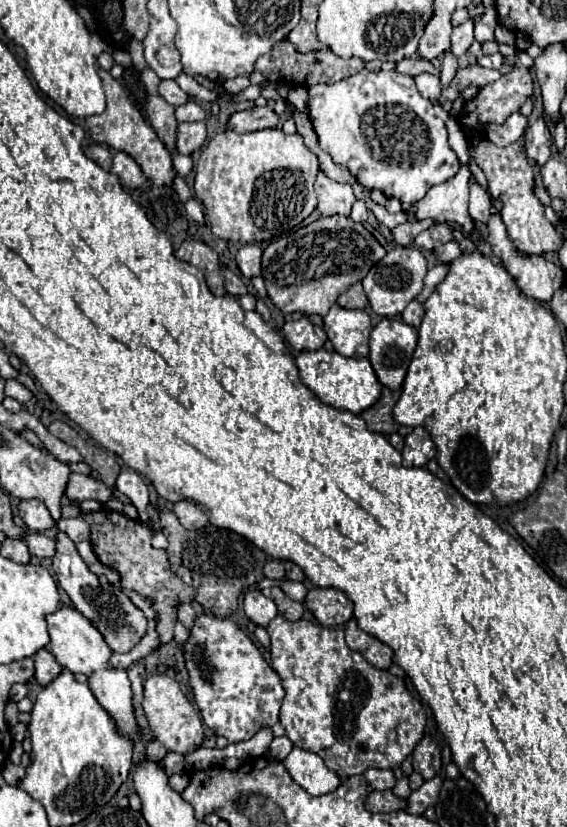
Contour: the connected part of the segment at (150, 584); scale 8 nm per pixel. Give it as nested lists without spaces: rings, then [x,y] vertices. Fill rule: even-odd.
[[[63,503],[61,509],[63,517],[85,517],[91,527],[91,543],[93,551],[97,553],[99,561],[107,567],[113,567],[121,575],[121,587],[137,591],[143,597],[151,597],[155,601],[153,609],[159,613],[159,623],[157,623],[157,633],[161,645],[169,643],[173,639],[173,627],[177,619],[177,603],[185,601],[189,603],[193,599],[193,589],[189,589],[171,569],[167,561],[167,553],[161,549],[151,547],[151,537],[153,531],[147,529],[141,521],[131,521],[121,513],[115,511],[97,511],[91,515],[83,515],[77,505],[73,503]]]

